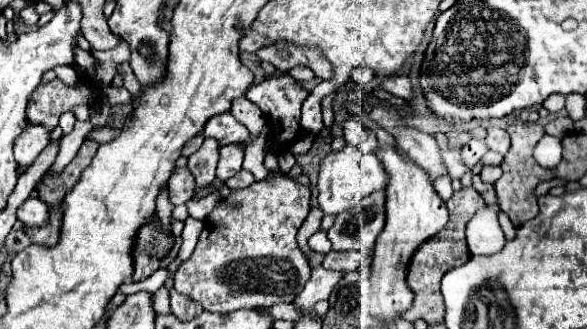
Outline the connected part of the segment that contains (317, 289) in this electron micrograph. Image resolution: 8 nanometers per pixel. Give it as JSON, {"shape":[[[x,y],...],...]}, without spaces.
{"shape":[[[315,267],[311,271],[311,279],[307,281],[305,289],[299,293],[299,297],[295,297],[295,305],[305,309],[305,311],[311,311],[313,305],[319,301],[319,299],[327,299],[331,289],[339,283],[339,279],[343,277],[341,271],[331,271],[331,269],[325,269],[325,267]]]}

